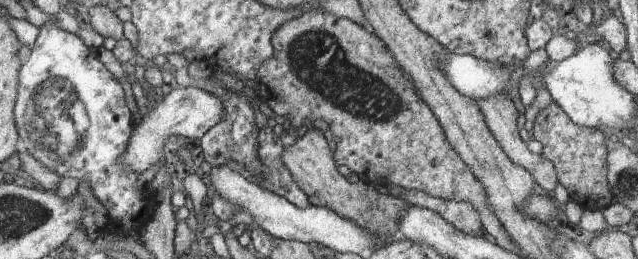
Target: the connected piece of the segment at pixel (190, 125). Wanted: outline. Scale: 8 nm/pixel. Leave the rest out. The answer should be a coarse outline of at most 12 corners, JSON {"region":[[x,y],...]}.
{"region":[[174,85],[152,100],[121,164],[142,174],[163,164],[171,135],[200,139],[224,103]]}

